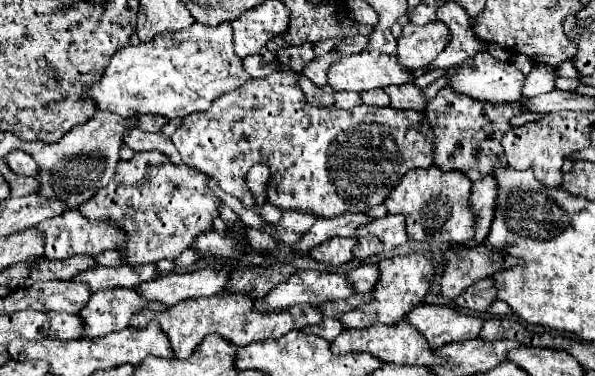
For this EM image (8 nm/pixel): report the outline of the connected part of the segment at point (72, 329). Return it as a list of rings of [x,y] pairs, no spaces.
[[[51,311],[49,317],[51,317],[51,329],[49,329],[51,337],[65,339],[65,341],[83,337],[85,325],[81,325],[81,317],[71,313],[55,313],[55,311]]]

